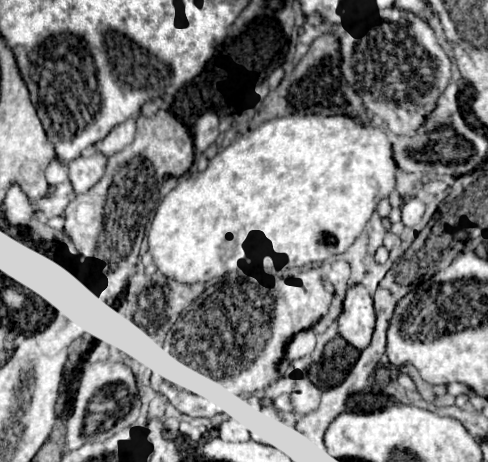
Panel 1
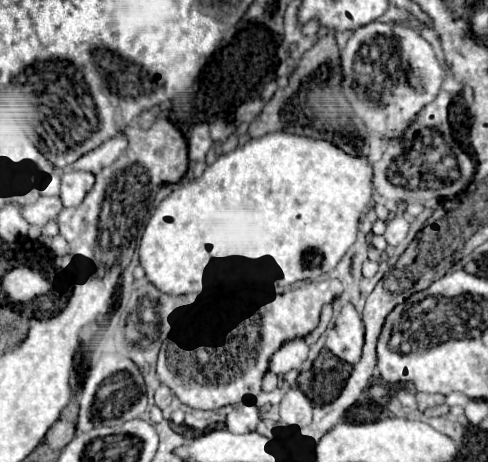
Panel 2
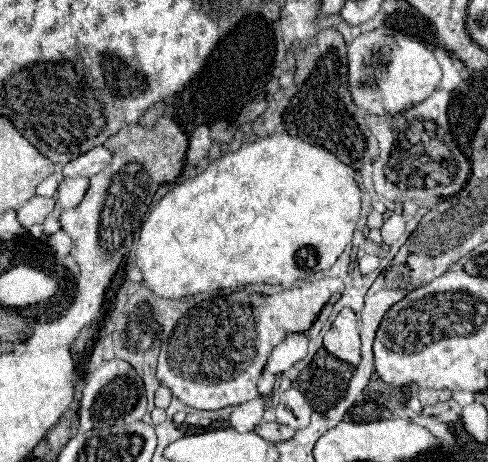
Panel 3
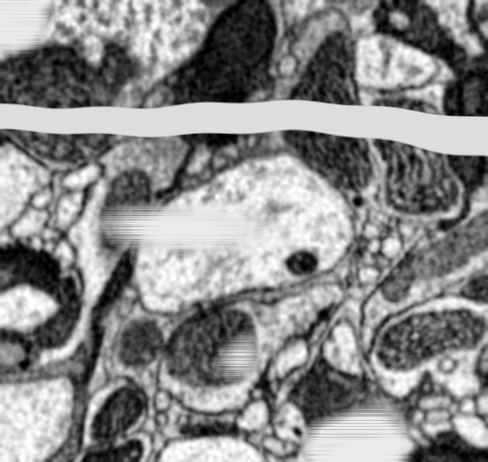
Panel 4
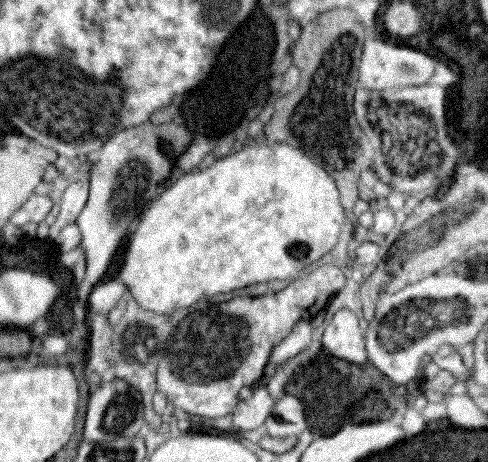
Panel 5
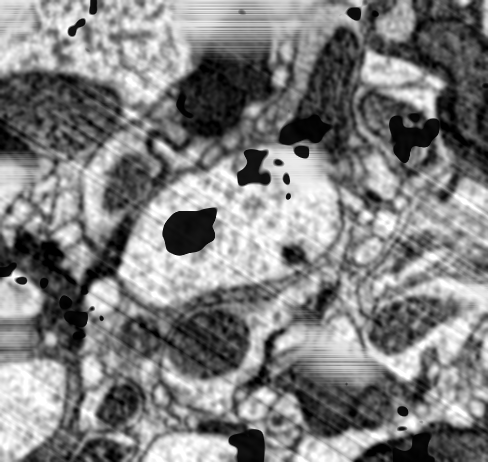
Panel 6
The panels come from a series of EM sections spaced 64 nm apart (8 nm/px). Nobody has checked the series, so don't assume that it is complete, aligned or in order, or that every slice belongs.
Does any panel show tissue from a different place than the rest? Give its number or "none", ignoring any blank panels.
none

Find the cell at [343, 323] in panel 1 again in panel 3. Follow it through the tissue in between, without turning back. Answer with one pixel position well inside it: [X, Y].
[343, 341]

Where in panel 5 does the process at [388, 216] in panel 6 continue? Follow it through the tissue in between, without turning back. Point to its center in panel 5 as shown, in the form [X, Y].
[385, 221]

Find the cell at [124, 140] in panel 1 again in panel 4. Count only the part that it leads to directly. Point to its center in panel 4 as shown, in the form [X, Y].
[81, 179]

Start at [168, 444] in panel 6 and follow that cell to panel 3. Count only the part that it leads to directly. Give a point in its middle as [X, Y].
[212, 450]

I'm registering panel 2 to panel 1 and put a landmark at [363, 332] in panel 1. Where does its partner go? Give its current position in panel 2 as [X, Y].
[355, 347]

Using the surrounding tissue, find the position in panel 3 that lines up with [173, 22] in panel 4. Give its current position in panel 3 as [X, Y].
[174, 40]

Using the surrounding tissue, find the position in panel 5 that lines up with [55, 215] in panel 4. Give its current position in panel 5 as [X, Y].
[63, 201]

